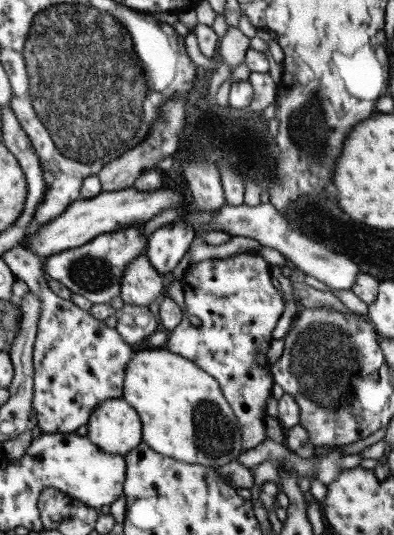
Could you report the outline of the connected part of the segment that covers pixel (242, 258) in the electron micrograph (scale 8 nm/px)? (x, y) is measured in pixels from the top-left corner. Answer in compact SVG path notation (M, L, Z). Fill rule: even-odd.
M235 253L234 255L229 255L224 259L216 259L207 257L202 261L197 261L196 263L190 263L187 270L184 271L183 276L179 280L182 291L183 291L183 302L184 302L184 311L181 316L180 323L173 327L170 330L170 335L165 344L162 346L166 350L175 353L176 355L181 355L184 359L190 360L192 363L197 364L198 367L202 368L202 371L205 371L210 377L213 377L219 385L221 394L224 396L224 399L228 402L228 405L231 407L233 414L236 416L236 421L239 425L240 432L240 447L242 450L247 450L253 447L256 447L260 442L264 441L266 433L264 432L264 417L266 401L268 397L271 396L270 388L273 384L272 376L270 375L269 366L266 352L271 343L271 333L274 329L275 323L279 318L279 315L283 312L283 300L281 299L280 291L276 290L271 281L271 274L269 272L270 265L264 261L262 256L257 253ZM189 317L194 317L194 321L189 320Z

